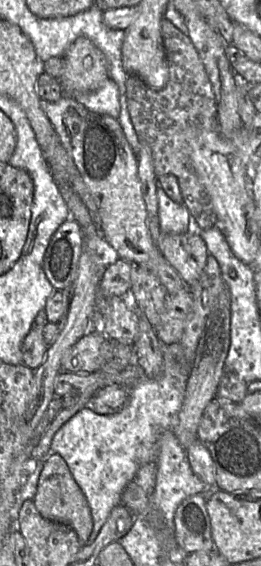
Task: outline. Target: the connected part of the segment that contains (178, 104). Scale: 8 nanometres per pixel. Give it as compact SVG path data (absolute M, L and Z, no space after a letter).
M166 18L162 19L161 30L169 70L168 83L164 88L156 90L149 87L140 77L128 75L126 81L127 107L140 142L151 150L157 178L163 175L173 175L177 179L183 204L188 208L192 220L199 228L206 230L218 225L218 218L212 201L191 164L190 140L198 131L218 129L216 97L205 66L189 36L181 32Z

